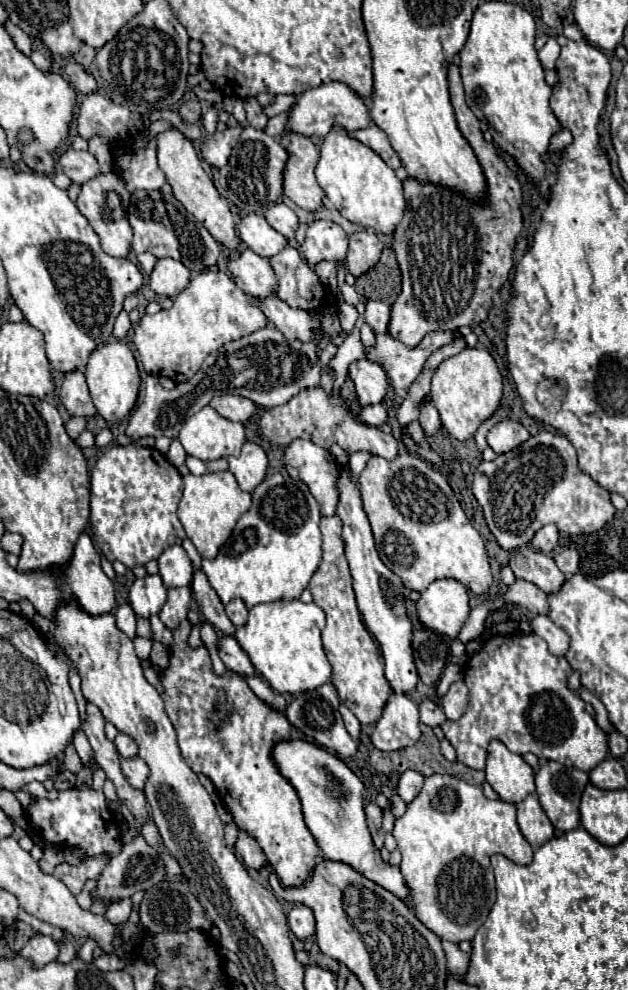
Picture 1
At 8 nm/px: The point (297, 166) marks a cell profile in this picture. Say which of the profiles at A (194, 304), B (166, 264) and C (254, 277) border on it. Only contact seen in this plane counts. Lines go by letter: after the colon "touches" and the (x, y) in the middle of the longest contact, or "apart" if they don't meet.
A: apart
B: apart
C: apart

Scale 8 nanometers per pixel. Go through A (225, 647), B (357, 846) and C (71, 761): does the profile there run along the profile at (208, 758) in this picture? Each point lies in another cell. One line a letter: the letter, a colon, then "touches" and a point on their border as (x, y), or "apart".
A: touches (235, 672)
B: touches (296, 793)
C: apart

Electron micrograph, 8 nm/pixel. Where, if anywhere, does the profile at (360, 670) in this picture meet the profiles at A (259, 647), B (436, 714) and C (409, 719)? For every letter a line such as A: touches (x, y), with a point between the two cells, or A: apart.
A: touches (321, 638)
B: apart
C: touches (382, 710)

